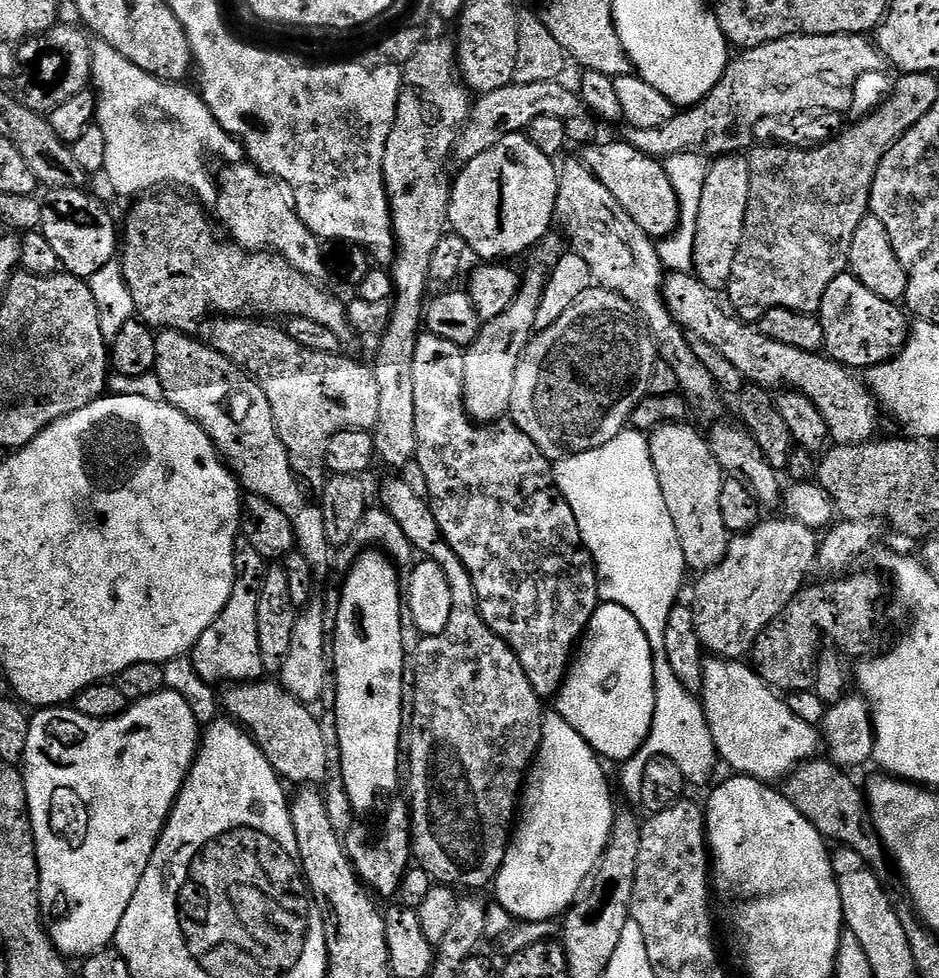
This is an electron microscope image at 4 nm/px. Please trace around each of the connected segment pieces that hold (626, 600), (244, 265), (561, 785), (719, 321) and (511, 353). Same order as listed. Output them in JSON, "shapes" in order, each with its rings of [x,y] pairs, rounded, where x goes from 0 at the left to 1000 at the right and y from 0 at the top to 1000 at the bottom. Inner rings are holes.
{"shapes":[[[[666,440],[650,452],[645,452],[645,456],[637,456],[633,460],[593,469],[590,482],[594,501],[603,509],[607,521],[611,521],[616,542],[635,577],[640,615],[644,618],[667,620],[667,624],[671,624],[671,628],[679,632],[679,640],[688,644],[688,656],[692,656],[696,673],[699,702],[696,734],[690,752],[694,761],[689,761],[690,769],[703,769],[703,761],[728,761],[728,765],[733,765],[733,757],[737,757],[741,773],[764,773],[760,755],[756,748],[750,748],[752,740],[741,740],[741,732],[745,732],[750,727],[749,719],[738,709],[733,708],[731,701],[726,701],[726,697],[722,697],[722,692],[718,690],[718,684],[714,681],[714,673],[709,673],[709,636],[721,621],[720,612],[723,611],[724,600],[728,597],[731,578],[726,558],[722,554],[722,542],[718,542],[718,530],[714,530],[714,521],[709,521],[709,509],[705,509],[701,485],[696,485],[690,446],[676,440]]],[[[175,194],[169,198],[154,199],[142,209],[145,210],[136,226],[130,229],[130,253],[126,258],[126,267],[132,277],[133,291],[142,303],[144,322],[159,335],[204,342],[212,327],[220,328],[227,321],[234,325],[263,321],[268,325],[330,325],[347,333],[347,337],[357,344],[366,346],[372,343],[371,317],[365,306],[362,308],[360,304],[353,303],[341,288],[317,277],[297,260],[285,256],[265,258],[246,244],[233,245],[217,218],[220,216],[208,203],[187,194]]],[[[586,726],[580,729],[577,751],[574,767],[556,807],[552,842],[543,856],[539,877],[526,901],[526,920],[553,942],[580,942],[600,938],[634,892],[635,882],[647,864],[657,831],[657,827],[652,826],[652,806],[647,803],[640,774],[599,734],[596,728]]],[[[711,278],[706,283],[707,311],[714,317],[721,333],[728,336],[734,345],[743,347],[757,359],[769,362],[773,370],[778,370],[782,378],[792,383],[793,390],[807,393],[819,399],[842,399],[853,401],[880,427],[882,445],[890,454],[923,454],[934,445],[933,421],[935,414],[933,406],[924,397],[919,388],[916,389],[911,379],[901,376],[891,368],[883,366],[873,360],[859,360],[858,358],[846,358],[846,354],[837,354],[834,350],[824,350],[824,346],[816,346],[816,342],[809,339],[808,334],[793,329],[787,323],[781,321],[770,310],[766,311],[764,304],[751,290],[737,278]]],[[[567,274],[557,279],[554,299],[543,309],[539,321],[514,328],[509,346],[499,352],[494,362],[494,420],[508,434],[527,434],[542,424],[543,402],[547,399],[547,382],[552,382],[552,370],[571,339],[573,309],[581,297],[584,278]]]]}

